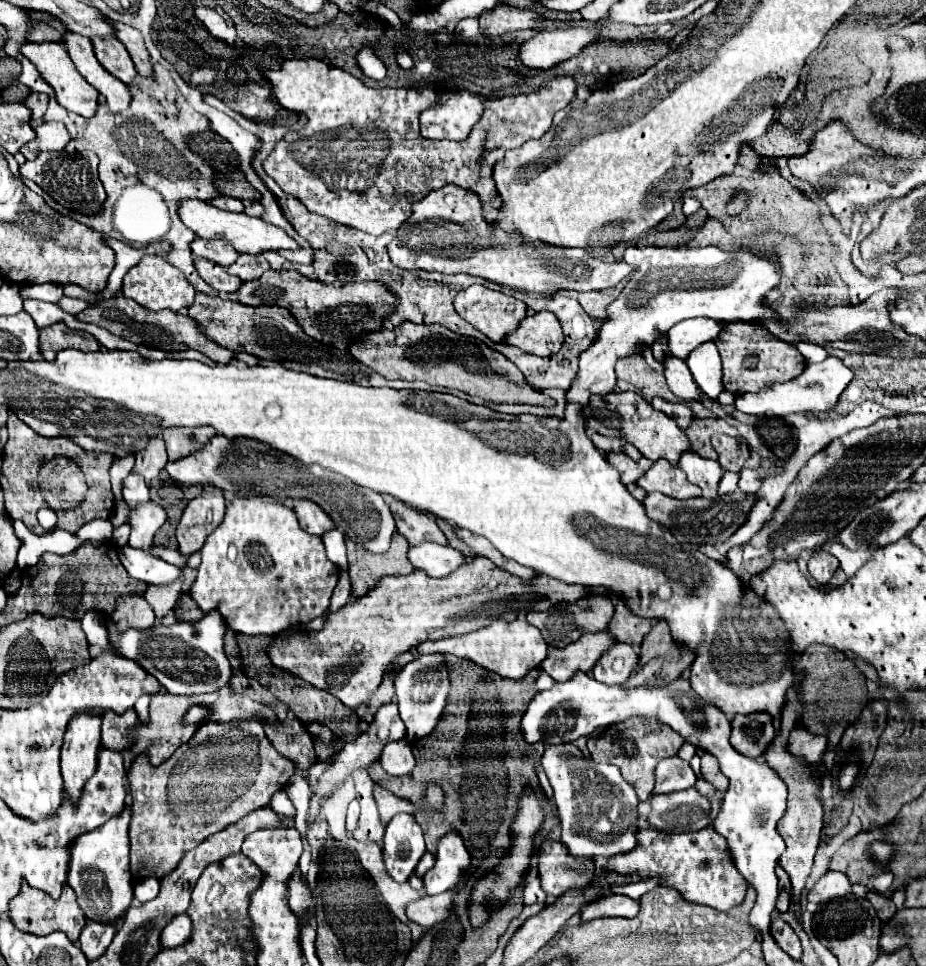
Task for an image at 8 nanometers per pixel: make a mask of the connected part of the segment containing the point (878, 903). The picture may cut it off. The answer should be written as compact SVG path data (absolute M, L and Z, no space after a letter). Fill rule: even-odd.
M869 890L869 892L867 892L867 900L869 900L869 902L873 904L873 908L877 910L877 916L879 916L881 922L891 920L891 916L897 912L897 906L893 904L893 900L887 898L887 896L883 896L883 894L879 894L879 892Z

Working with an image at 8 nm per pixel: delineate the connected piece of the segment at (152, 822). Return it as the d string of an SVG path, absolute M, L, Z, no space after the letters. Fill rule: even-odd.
M253 718L249 722L207 722L205 726L201 726L191 742L179 746L179 750L175 750L169 761L175 761L175 766L171 766L171 770L161 770L161 768L153 768L147 758L139 756L131 768L129 768L129 780L131 780L131 792L133 792L133 820L131 820L131 874L133 874L133 882L137 882L139 878L149 878L149 876L157 876L163 878L167 876L171 870L175 870L175 866L179 864L179 860L183 858L183 854L191 848L195 848L203 838L211 836L213 832L223 830L225 826L229 826L231 822L247 816L251 810L269 804L271 796L275 792L279 792L283 788L283 780L279 778L287 778L289 774L295 772L295 766L291 760L283 758L267 740L267 754L265 758L269 762L265 762L263 758L259 758L259 754L255 754L259 740L257 738L265 738L263 734L263 724L255 722ZM233 738L237 742L237 758L223 758L225 754L221 754L221 758L213 758L213 752L227 752L233 750ZM199 752L203 752L203 760L199 758Z

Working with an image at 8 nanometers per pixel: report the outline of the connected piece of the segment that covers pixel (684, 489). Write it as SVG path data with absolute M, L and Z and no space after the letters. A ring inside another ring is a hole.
M657 460L637 480L637 486L641 486L647 492L651 492L651 490L663 492L663 494L667 494L671 498L677 498L677 500L687 500L687 498L699 498L701 496L699 486L691 484L685 478L683 470L679 470L675 464L671 464L667 460Z

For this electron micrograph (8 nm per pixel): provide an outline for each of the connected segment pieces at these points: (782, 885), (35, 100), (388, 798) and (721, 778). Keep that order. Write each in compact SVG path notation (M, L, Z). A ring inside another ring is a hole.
M777 866L777 878L779 878L779 902L777 902L777 910L783 914L789 910L789 904L791 904L791 882L789 882L789 876L787 872Z
M31 92L23 104L33 112L33 118L37 120L37 118L43 118L43 114L47 110L47 104L49 104L49 96L47 94Z
M375 786L375 800L377 800L377 806L379 806L379 814L381 814L383 824L387 824L399 812L415 814L415 806L409 800L397 798L397 796L393 796L389 790L385 790L381 786Z
M705 752L705 754L701 756L701 774L703 774L703 778L705 778L713 788L717 788L717 790L721 790L721 792L727 790L727 786L729 786L727 776L721 774L719 764L717 764L717 758L715 758L713 754L709 754L709 752Z

